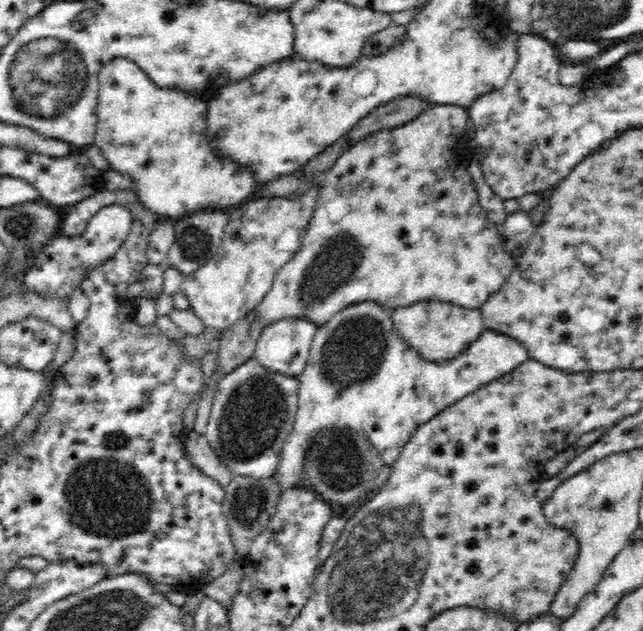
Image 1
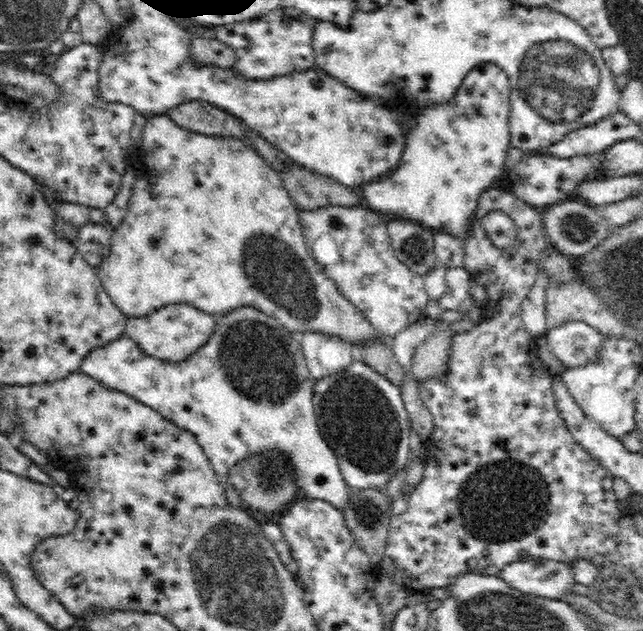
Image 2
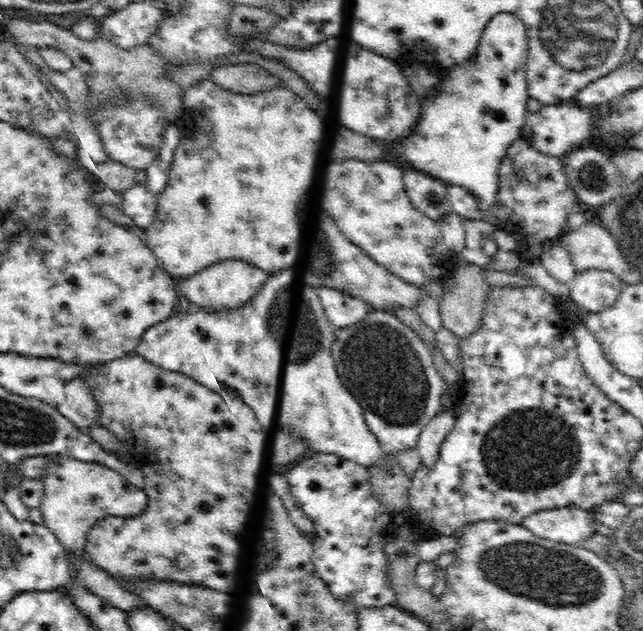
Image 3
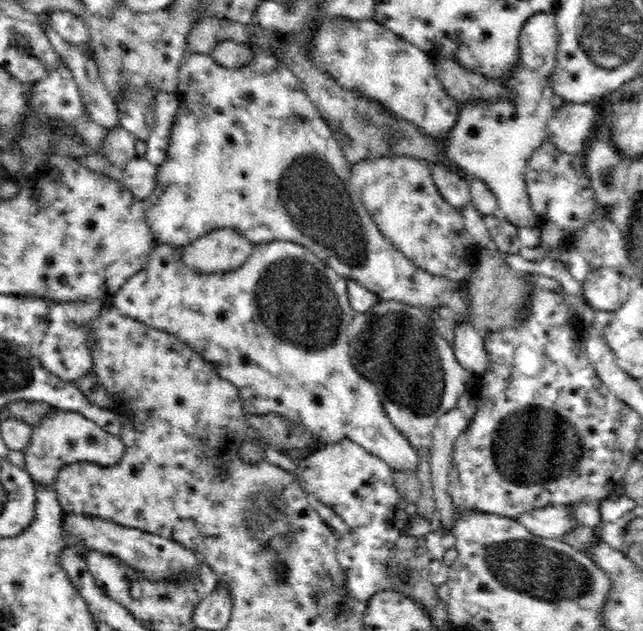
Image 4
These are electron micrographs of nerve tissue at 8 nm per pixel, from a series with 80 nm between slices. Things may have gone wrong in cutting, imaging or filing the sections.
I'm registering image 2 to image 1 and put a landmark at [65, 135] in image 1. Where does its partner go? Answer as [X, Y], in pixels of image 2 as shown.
[542, 137]

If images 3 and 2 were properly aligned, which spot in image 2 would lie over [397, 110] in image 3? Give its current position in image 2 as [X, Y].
[384, 159]

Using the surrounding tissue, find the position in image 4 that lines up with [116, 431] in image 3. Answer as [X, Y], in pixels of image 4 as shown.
[94, 379]

